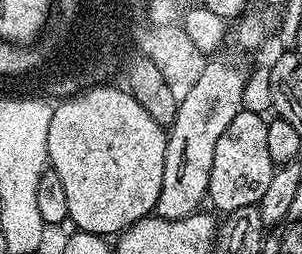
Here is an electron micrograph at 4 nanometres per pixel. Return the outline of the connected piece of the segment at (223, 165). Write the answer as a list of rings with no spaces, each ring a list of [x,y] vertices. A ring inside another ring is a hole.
[[[248,108],[241,109],[226,131],[222,131],[222,139],[218,139],[218,147],[214,147],[214,167],[210,167],[210,183],[208,184],[207,200],[212,201],[213,210],[221,209],[221,214],[227,215],[238,211],[238,207],[259,206],[266,186],[270,184],[274,172],[274,164],[266,147],[266,131],[268,121],[261,114],[251,113]]]

